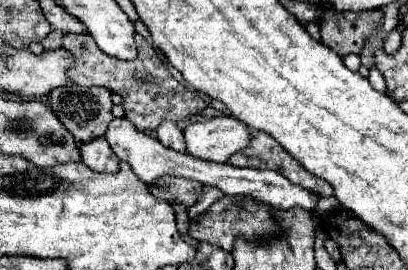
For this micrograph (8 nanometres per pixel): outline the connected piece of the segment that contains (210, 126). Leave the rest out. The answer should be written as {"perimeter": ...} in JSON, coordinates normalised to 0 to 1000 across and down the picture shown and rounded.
{"perimeter":[[[547,430],[502,452],[473,452],[453,474],[458,563],[478,585],[502,585],[517,600],[561,600],[561,578],[596,556],[615,526],[615,489],[605,459]]]}

